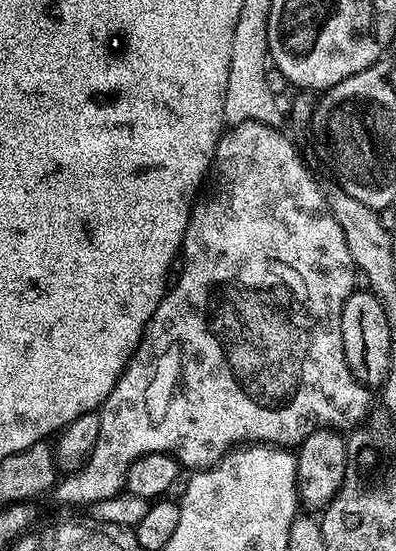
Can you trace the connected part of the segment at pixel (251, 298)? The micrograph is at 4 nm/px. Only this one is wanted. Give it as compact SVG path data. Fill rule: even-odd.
M241 122L240 124L230 125L219 138L219 145L215 151L215 159L211 161L211 170L205 181L205 187L200 191L196 201L191 206L191 217L187 223L185 230L185 238L181 249L183 259L183 273L181 278L177 278L177 282L170 285L169 291L164 295L163 301L157 306L157 310L149 318L146 330L143 331L143 337L139 339L139 345L135 348L135 352L131 356L131 361L127 367L123 369L123 373L119 376L119 381L113 386L113 390L109 394L109 398L104 402L99 412L99 421L101 422L101 430L97 434L97 442L93 446L91 453L87 455L87 460L78 468L68 471L67 476L58 481L53 489L55 500L59 504L72 504L73 507L79 508L75 510L83 510L88 506L94 506L102 502L102 500L116 499L124 491L127 483L127 471L129 466L133 466L133 462L137 462L137 458L141 458L150 452L170 452L184 469L202 470L204 468L212 468L215 463L222 460L232 448L242 445L244 442L258 442L261 444L274 444L276 446L295 446L306 439L307 436L313 434L319 428L332 428L336 430L347 430L355 424L367 412L367 407L371 404L371 396L368 385L365 385L351 373L349 362L345 360L345 346L343 345L343 335L341 334L341 310L345 306L345 302L350 298L352 292L356 291L355 276L357 280L357 269L353 258L349 254L349 246L345 246L345 234L341 234L341 226L337 226L337 218L333 218L330 208L327 207L327 198L324 189L319 189L317 181L311 177L309 169L303 165L303 160L299 157L299 152L295 149L295 144L286 136L285 133L279 132L278 127L270 124L262 124L261 122Z

